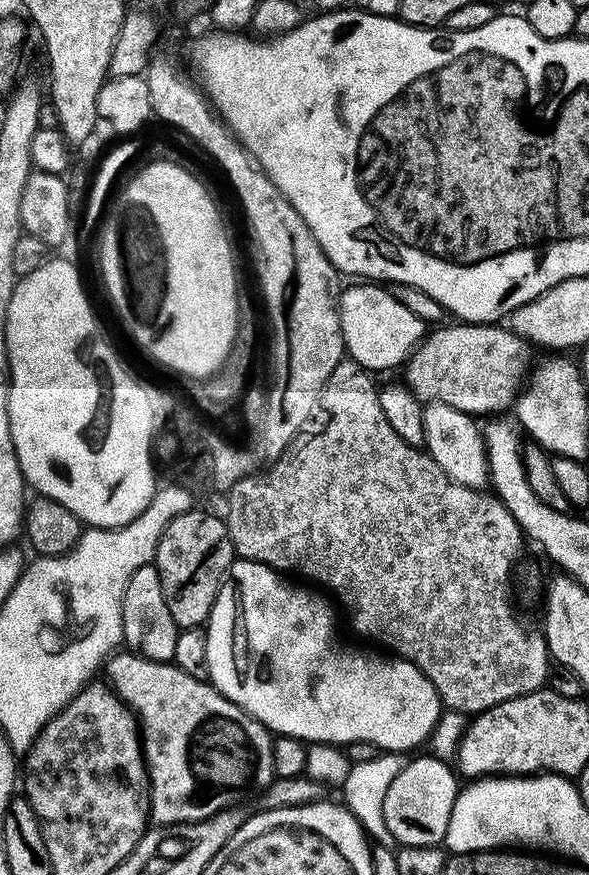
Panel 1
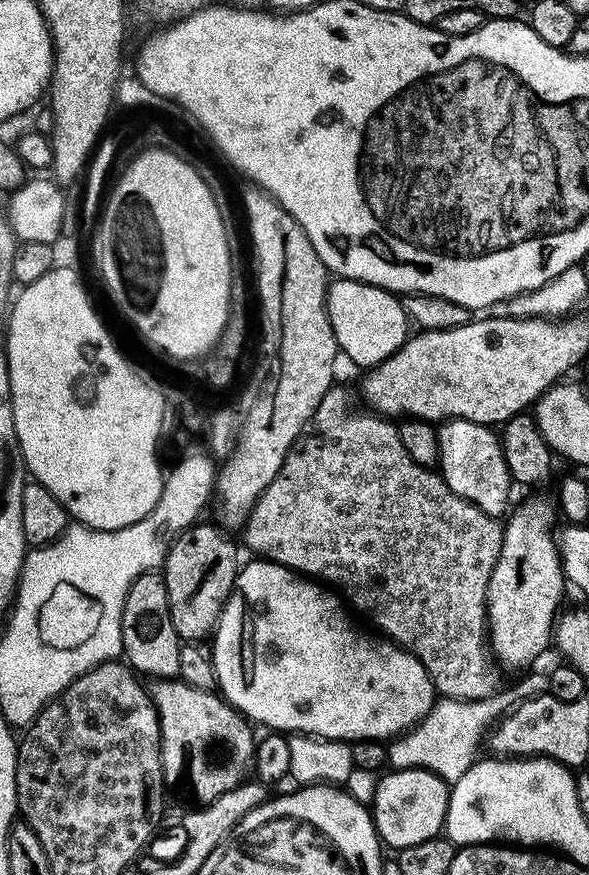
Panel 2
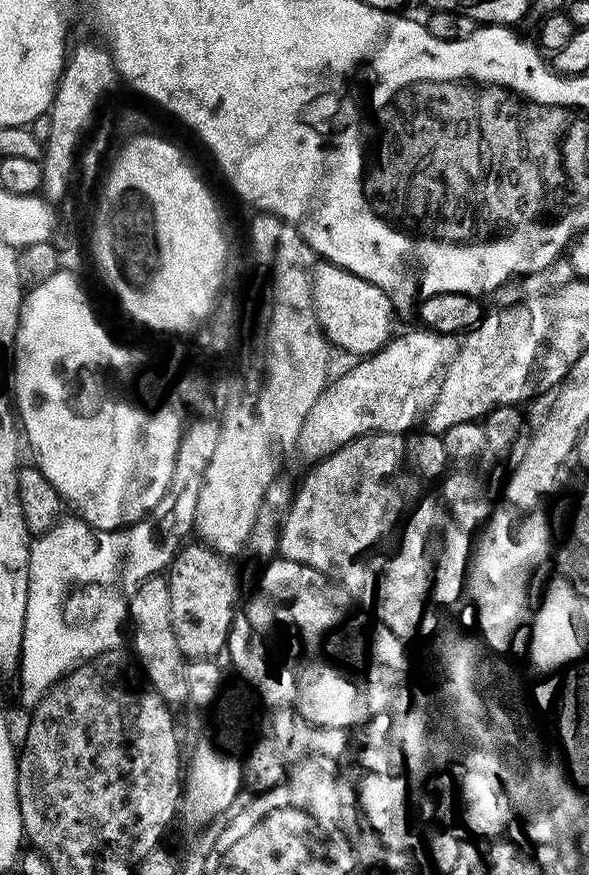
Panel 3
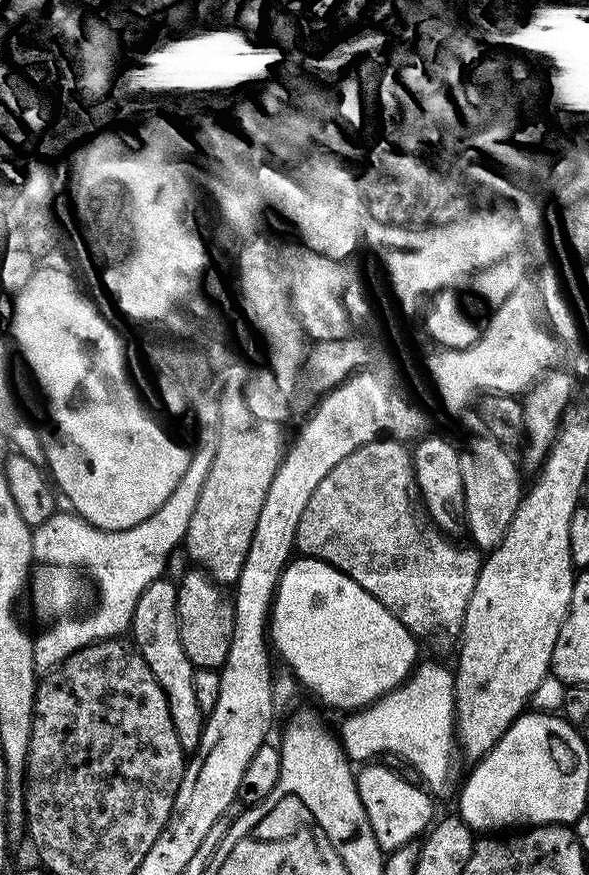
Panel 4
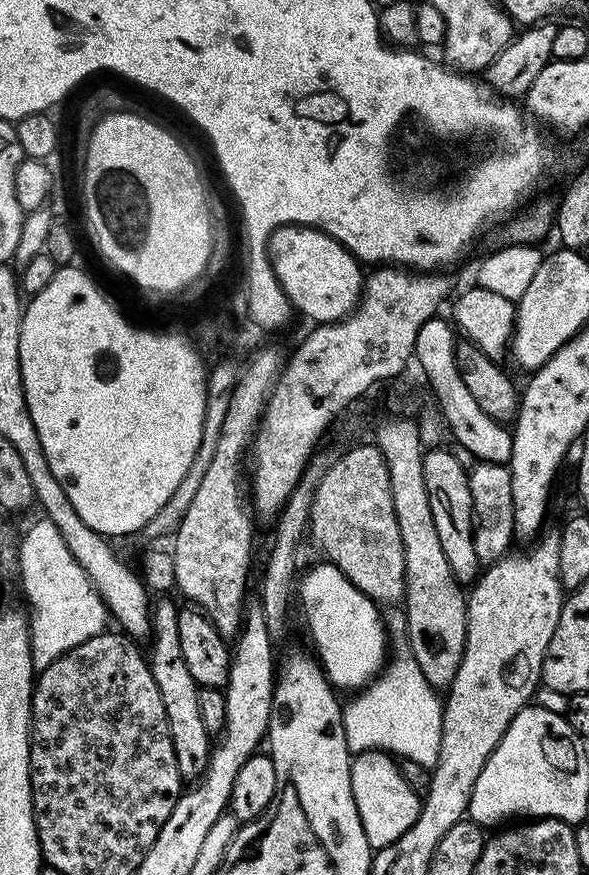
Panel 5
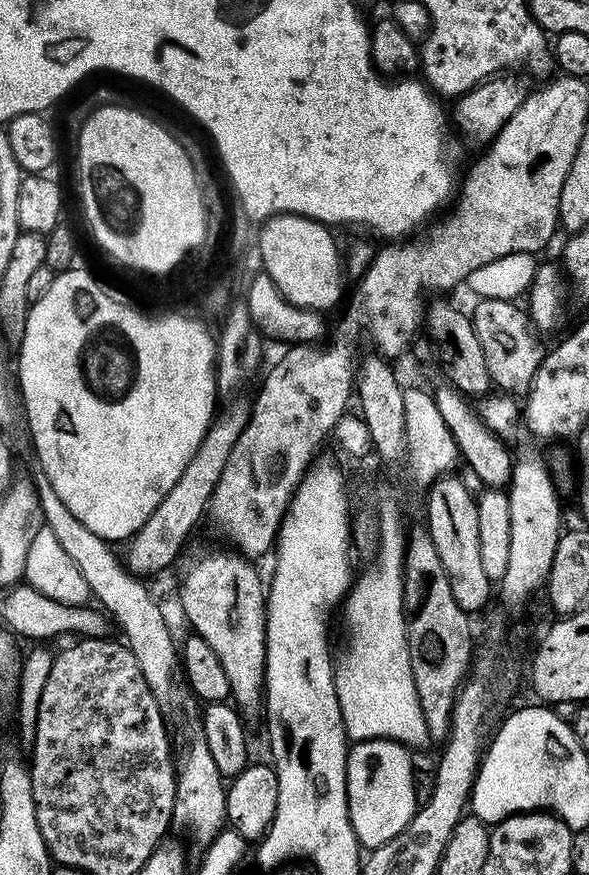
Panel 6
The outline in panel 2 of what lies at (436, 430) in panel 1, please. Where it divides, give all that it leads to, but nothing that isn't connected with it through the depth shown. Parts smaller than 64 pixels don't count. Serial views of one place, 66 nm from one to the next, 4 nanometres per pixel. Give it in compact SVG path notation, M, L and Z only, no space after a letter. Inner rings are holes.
M446 420L439 425L438 442L440 459L438 471L444 477L446 486L454 490L466 502L478 506L483 512L499 517L508 491L514 488L514 481L508 471L501 448L501 437L489 425L469 420Z

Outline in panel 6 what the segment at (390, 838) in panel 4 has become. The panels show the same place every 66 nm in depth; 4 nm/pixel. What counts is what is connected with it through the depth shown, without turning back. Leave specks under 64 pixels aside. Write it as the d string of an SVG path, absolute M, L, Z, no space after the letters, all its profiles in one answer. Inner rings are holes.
M358 740L349 747L346 762L348 813L354 834L365 849L390 842L412 821L418 807L412 756L397 740Z

